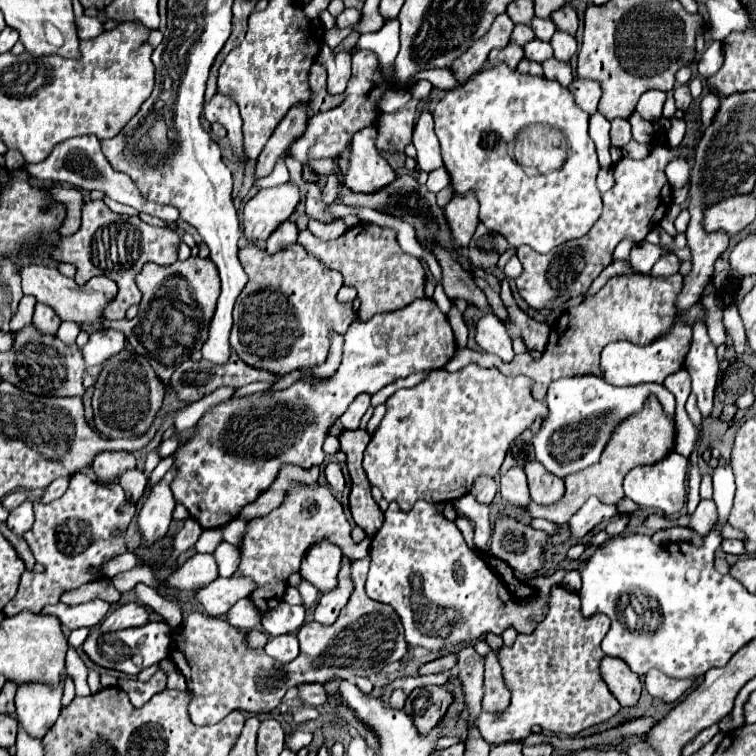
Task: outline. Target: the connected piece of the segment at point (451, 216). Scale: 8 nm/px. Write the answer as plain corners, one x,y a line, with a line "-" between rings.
454,196
444,210
455,249
467,247
478,226
478,202
470,196

